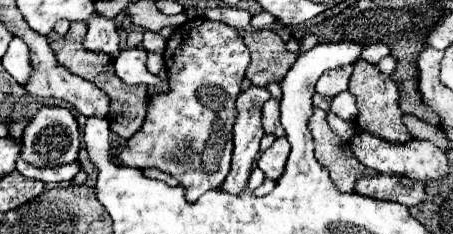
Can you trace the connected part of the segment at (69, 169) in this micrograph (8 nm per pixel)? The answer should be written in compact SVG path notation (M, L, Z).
M17 160L17 170L27 178L59 184L59 182L69 182L71 178L75 178L77 172L81 170L81 164L71 162L71 164L61 164L61 166L55 166L55 168L37 168L37 166L31 166L25 160Z

